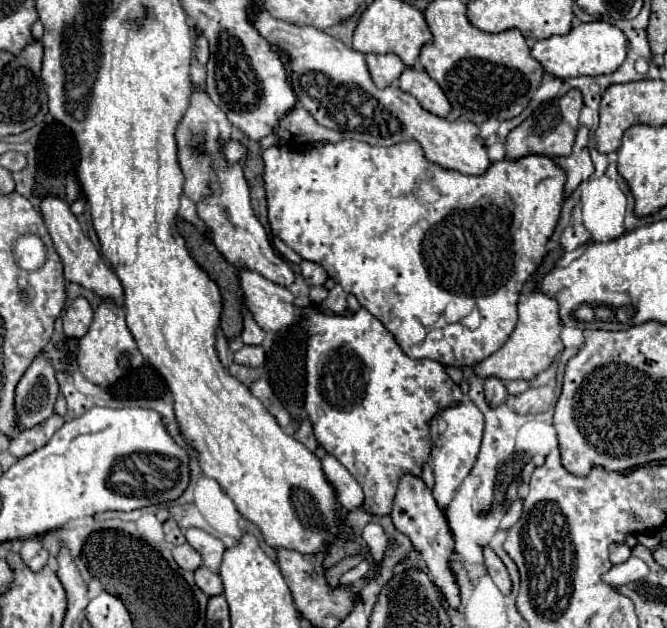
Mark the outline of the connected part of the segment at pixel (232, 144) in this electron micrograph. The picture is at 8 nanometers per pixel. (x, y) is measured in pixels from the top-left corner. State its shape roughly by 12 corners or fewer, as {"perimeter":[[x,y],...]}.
{"perimeter":[[238,141],[224,143],[222,151],[230,163],[242,161],[246,147]]}

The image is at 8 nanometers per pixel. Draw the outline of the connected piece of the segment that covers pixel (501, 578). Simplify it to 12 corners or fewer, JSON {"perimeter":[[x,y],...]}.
{"perimeter":[[490,547],[484,549],[488,575],[504,595],[512,591],[508,569]]}

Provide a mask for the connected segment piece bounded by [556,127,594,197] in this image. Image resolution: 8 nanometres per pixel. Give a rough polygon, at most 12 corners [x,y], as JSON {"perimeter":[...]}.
{"perimeter":[[580,127],[570,157],[556,165],[566,173],[564,197],[594,173],[588,129]]}

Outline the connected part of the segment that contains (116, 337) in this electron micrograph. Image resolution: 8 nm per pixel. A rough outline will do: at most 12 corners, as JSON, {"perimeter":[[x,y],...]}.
{"perimeter":[[102,301],[78,341],[78,371],[100,387],[144,363],[126,313]]}

